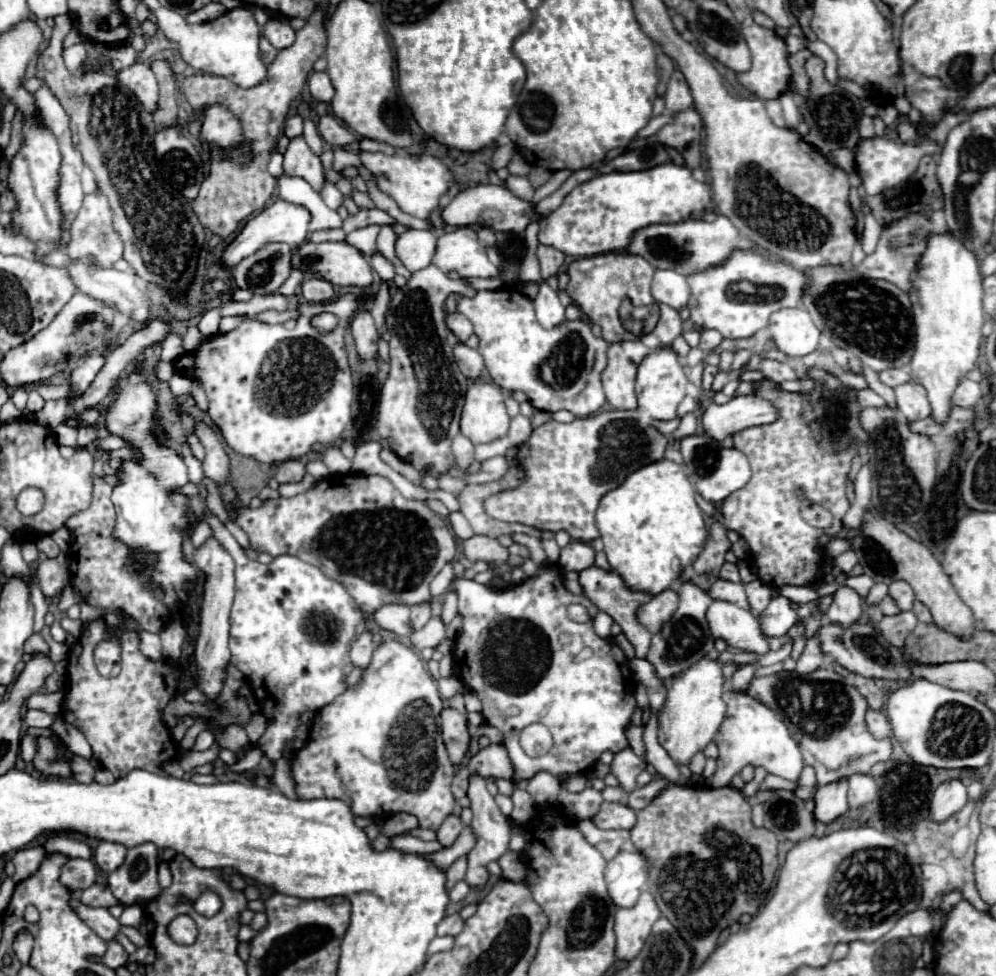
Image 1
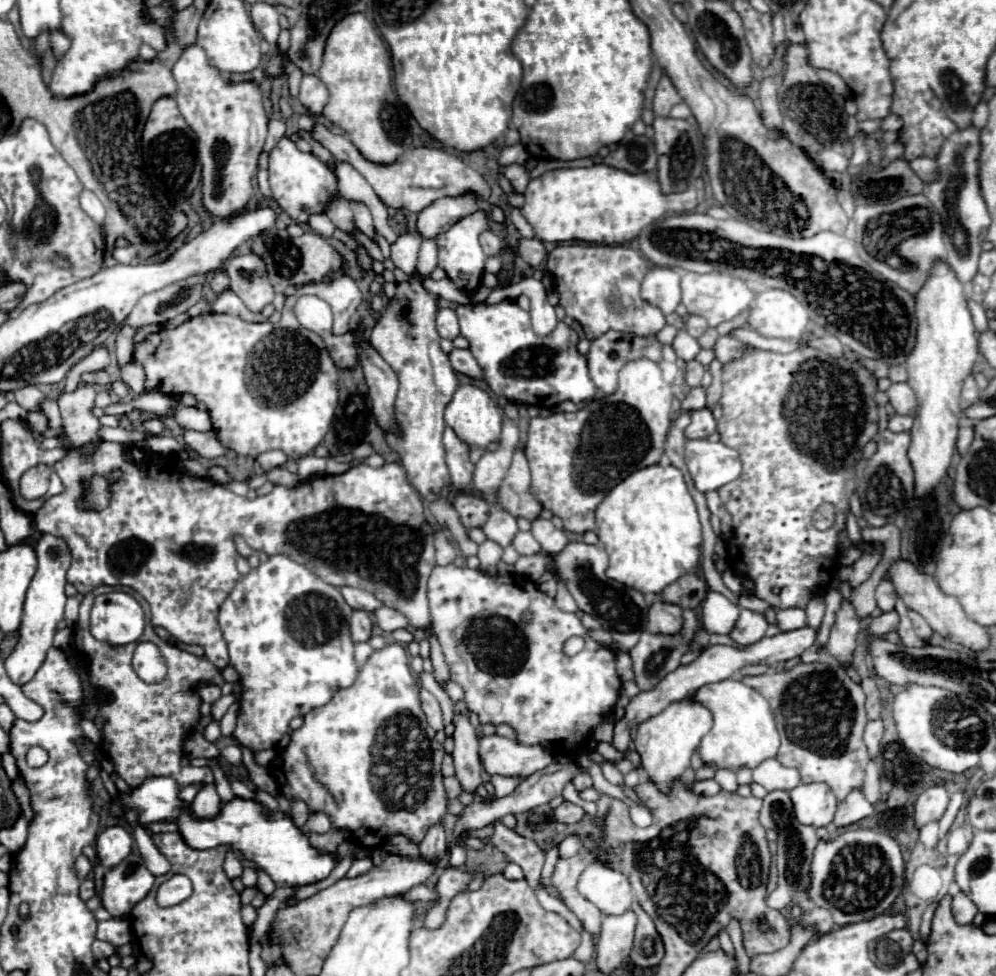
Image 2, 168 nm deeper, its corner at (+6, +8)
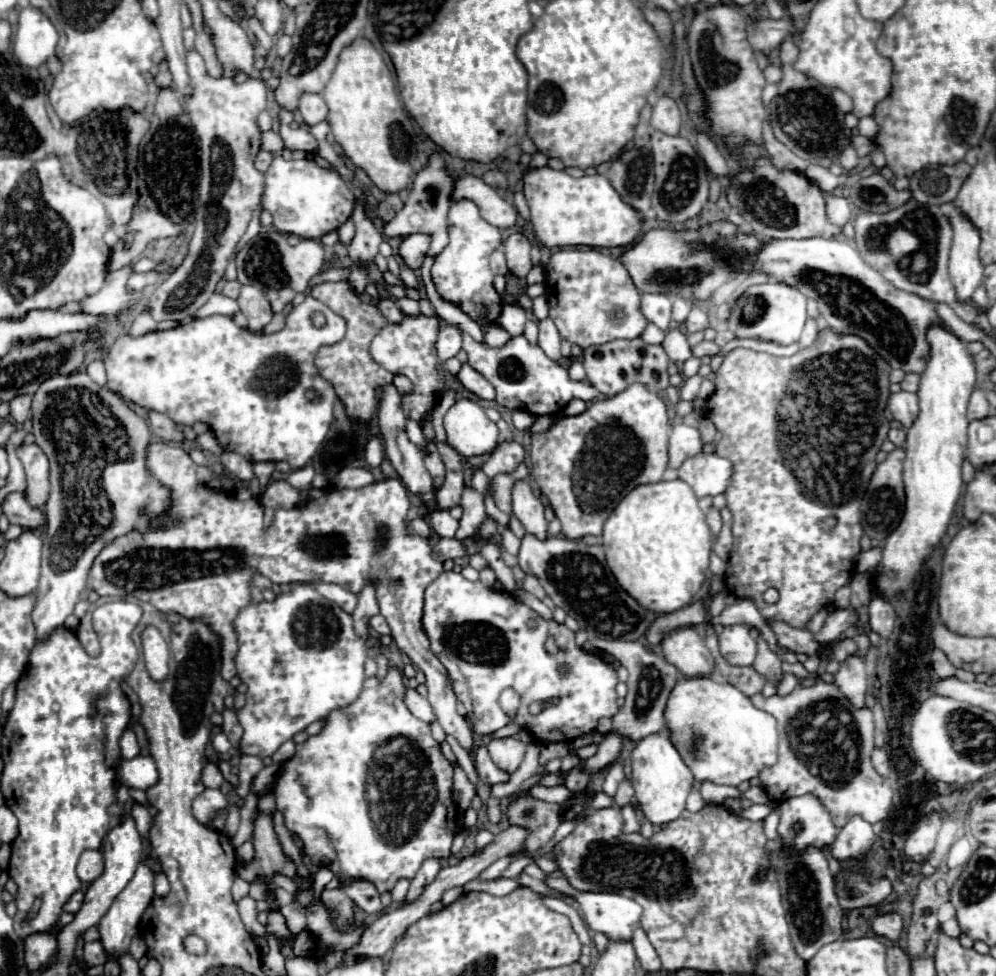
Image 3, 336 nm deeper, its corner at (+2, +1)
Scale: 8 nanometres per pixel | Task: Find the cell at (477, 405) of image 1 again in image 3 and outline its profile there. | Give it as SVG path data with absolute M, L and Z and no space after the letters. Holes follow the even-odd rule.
M457 400L445 414L447 442L463 456L481 456L495 450L499 442L499 428L491 422L485 410L469 400Z

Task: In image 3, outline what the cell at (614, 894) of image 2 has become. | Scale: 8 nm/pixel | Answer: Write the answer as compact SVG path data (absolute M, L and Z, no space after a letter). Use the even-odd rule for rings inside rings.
M547 878L545 884L559 890L559 892L565 892L567 896L573 896L577 900L577 904L581 906L581 912L583 912L587 926L593 932L603 932L611 940L613 938L629 938L631 940L633 930L639 926L641 906L623 894L617 894L617 892L583 892L583 890L573 888L565 878Z

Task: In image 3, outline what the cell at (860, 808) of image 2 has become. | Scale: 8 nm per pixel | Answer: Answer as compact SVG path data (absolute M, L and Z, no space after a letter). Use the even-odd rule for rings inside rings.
M853 816L841 830L837 840L831 846L831 852L837 860L849 860L849 858L863 858L871 844L875 842L875 832L869 822L865 822L861 816Z

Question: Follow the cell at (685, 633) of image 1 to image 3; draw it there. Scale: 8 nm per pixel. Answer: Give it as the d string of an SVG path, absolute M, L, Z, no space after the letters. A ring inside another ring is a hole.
M595 640L599 642L599 648L603 648L605 652L613 654L621 666L625 666L629 670L629 680L627 680L627 696L625 696L625 706L623 710L619 710L613 716L613 732L617 734L625 734L625 738L637 742L657 730L665 728L665 706L667 706L667 698L671 694L671 690L675 688L675 684L683 678L683 674L669 664L661 654L657 654L649 644L645 642L603 642L603 640Z

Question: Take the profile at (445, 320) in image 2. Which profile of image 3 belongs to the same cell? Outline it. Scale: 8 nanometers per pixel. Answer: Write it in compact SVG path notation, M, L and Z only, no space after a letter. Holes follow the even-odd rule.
M443 326L439 330L439 338L437 338L437 354L439 360L449 360L453 356L457 356L457 352L461 350L461 330L457 326Z

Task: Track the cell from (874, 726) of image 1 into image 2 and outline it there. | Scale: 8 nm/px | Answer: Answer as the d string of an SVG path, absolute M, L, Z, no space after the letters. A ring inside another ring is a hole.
M869 721L867 729L865 729L865 745L869 749L869 757L875 759L879 755L879 745L881 745L881 737L883 737L883 721Z

